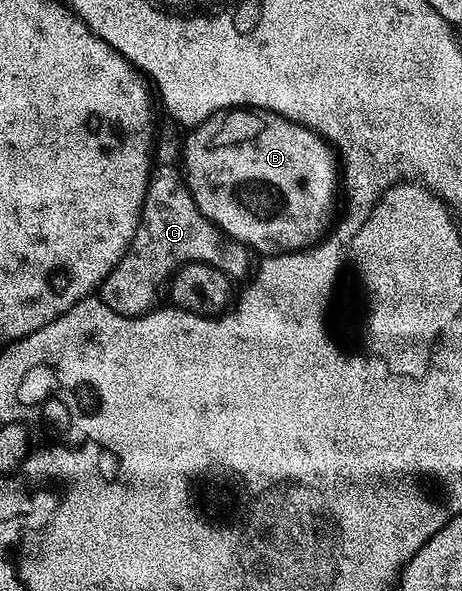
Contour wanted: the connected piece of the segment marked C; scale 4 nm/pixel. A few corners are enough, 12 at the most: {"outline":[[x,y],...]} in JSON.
{"outline":[[153,166],[128,252],[98,297],[155,308],[184,263],[247,276],[249,248],[194,205],[179,166]]}

